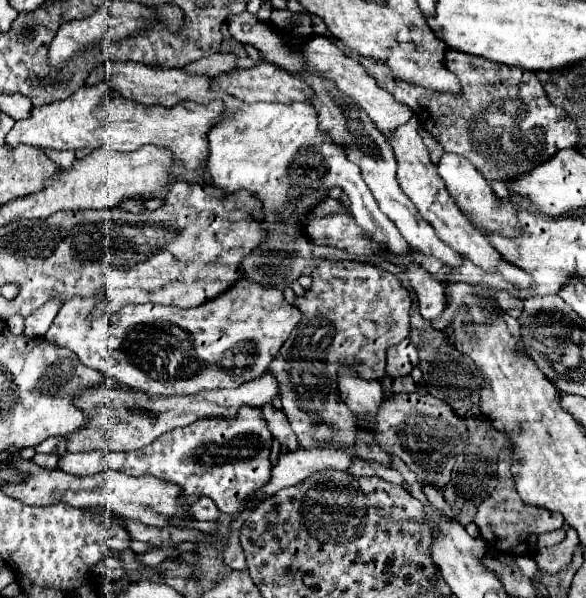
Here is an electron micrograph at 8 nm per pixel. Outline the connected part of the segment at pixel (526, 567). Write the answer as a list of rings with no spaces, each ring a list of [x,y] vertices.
[[[526,555],[516,557],[515,563],[518,565],[523,575],[530,579],[540,573],[539,568],[532,557],[526,557]]]

